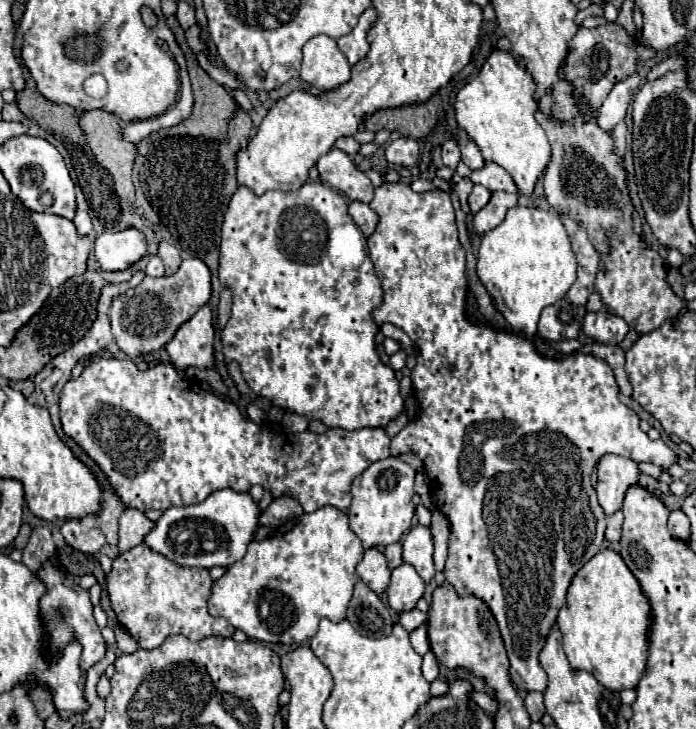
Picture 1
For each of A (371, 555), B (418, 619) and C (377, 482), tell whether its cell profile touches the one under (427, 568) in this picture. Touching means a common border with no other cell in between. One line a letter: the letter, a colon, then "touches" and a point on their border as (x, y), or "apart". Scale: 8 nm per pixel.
A: apart
B: apart
C: touches (406, 534)

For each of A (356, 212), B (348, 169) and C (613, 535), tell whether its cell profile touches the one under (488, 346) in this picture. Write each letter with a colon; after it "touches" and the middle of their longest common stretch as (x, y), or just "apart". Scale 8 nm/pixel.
A: touches (378, 219)
B: touches (372, 196)
C: touches (605, 527)

